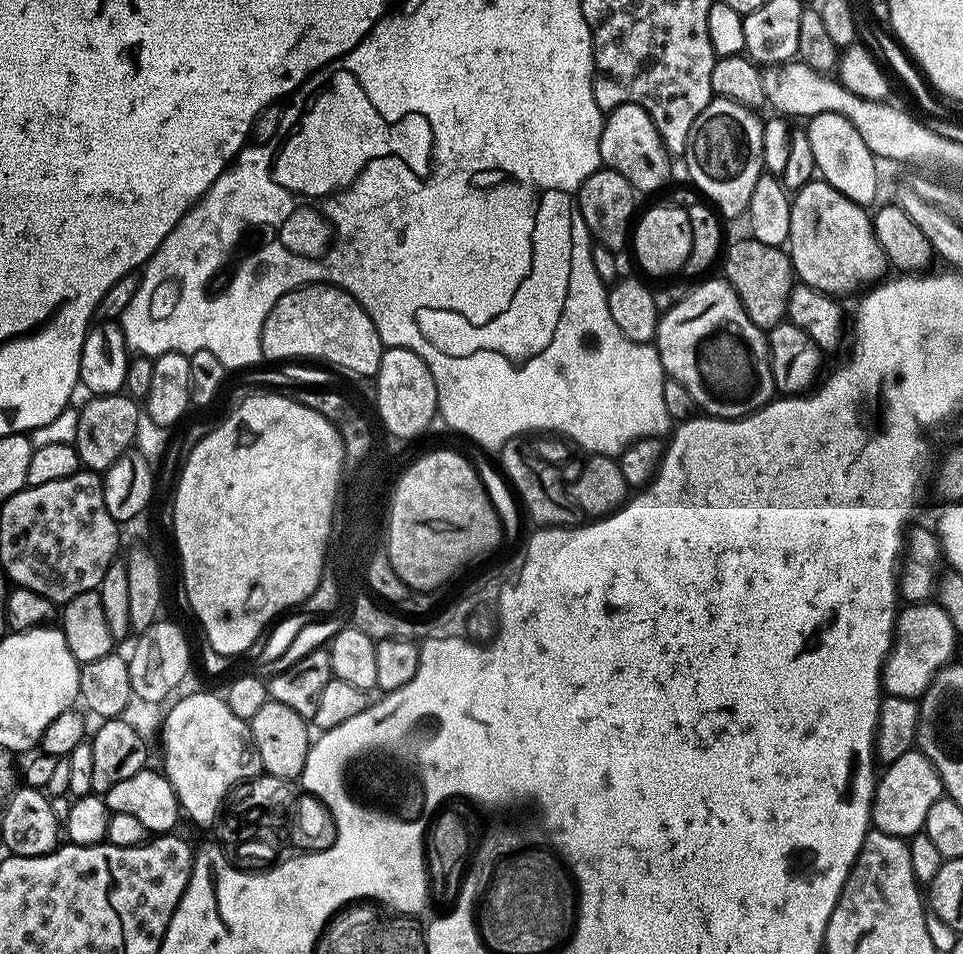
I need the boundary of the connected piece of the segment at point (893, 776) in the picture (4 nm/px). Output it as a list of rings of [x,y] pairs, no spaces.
[[[913,750],[902,754],[883,769],[884,773],[878,776],[872,793],[871,823],[879,831],[898,836],[911,838],[923,829],[926,822],[926,813],[930,806],[941,799],[944,787],[936,768],[924,755],[923,751]]]

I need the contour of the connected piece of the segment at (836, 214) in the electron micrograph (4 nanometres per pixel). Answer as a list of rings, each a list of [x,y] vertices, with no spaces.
[[[820,178],[809,180],[806,186],[802,186],[799,192],[791,197],[786,244],[792,257],[792,271],[798,277],[799,283],[808,284],[817,292],[825,292],[827,296],[841,298],[840,296],[848,296],[867,284],[875,285],[885,279],[884,271],[890,268],[890,261],[876,237],[873,221],[864,212],[867,211],[861,205],[844,197],[838,190],[834,190],[834,186],[824,183]]]

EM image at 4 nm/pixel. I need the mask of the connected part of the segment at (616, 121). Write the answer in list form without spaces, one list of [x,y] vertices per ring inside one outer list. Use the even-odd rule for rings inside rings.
[[[623,104],[607,113],[600,139],[600,158],[607,167],[624,175],[640,194],[658,191],[672,176],[670,149],[651,111],[641,104]]]

